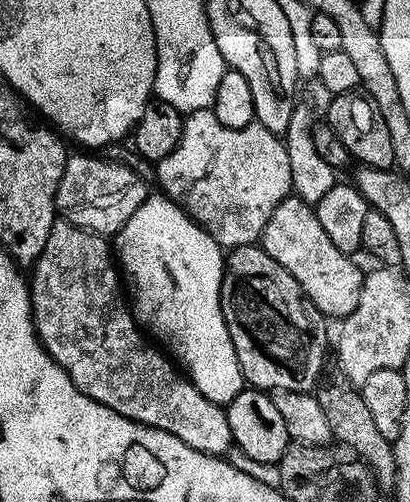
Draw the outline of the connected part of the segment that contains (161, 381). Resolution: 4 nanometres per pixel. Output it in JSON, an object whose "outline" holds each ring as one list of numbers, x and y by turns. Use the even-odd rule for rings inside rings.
{"outline":[[64,219,54,221,51,235,47,235,47,247,43,247,43,255,39,255,31,272,33,277,31,273,29,298,33,304,33,323,37,326,37,337,44,349,53,356,55,363,67,371,80,393,111,407,111,411,127,419,183,439,187,447,195,447,197,451,214,455,227,453,233,444,228,412,222,406,208,401,193,386,188,376,178,372,174,362,138,325,123,292,123,281,111,256,110,242,102,234,81,229]]}

